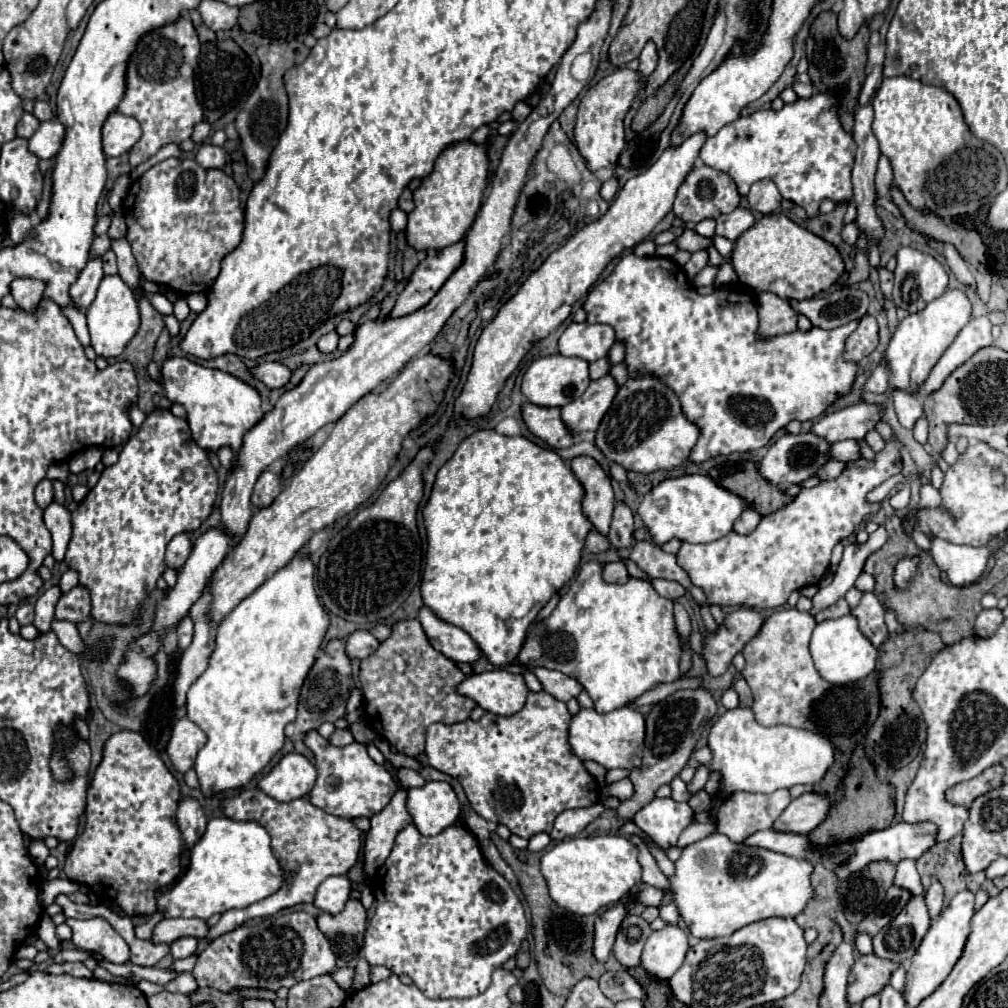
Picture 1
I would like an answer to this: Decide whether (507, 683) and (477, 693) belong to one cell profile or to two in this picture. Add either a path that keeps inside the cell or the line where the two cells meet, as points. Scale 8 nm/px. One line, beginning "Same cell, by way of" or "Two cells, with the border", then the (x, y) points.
Same cell, by way of (478, 695)

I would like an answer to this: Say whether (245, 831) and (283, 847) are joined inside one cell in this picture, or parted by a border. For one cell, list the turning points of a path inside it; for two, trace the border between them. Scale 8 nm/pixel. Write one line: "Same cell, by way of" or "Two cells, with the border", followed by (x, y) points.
Two cells, with the border (285, 875), (281, 867), (281, 861), (277, 859), (277, 856), (274, 856), (270, 835), (261, 824), (258, 824), (256, 821), (235, 821), (226, 817)

